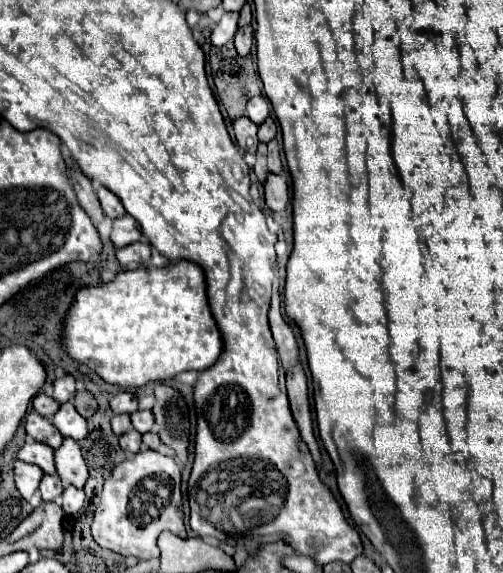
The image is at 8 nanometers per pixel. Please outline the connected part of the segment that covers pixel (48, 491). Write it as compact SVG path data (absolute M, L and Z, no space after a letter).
M45 474L43 480L41 480L41 484L39 484L39 492L41 492L41 496L43 496L45 502L51 502L51 500L59 498L59 494L63 492L59 476L57 474L53 474L53 476Z

